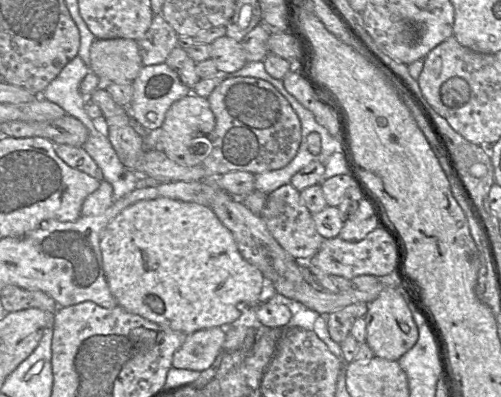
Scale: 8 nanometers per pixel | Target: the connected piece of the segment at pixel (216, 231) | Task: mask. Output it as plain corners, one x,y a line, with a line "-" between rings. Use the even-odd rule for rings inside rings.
156,198
135,202
124,208
106,225
101,234
100,249
105,276
110,291
115,297
118,306
152,322
186,334
190,334
201,329
228,327
233,323
241,321
244,317
247,317
246,309
251,309
277,294
275,291
270,291
263,273
242,257
232,233
222,224
213,210
209,206
194,202
184,202
171,198

